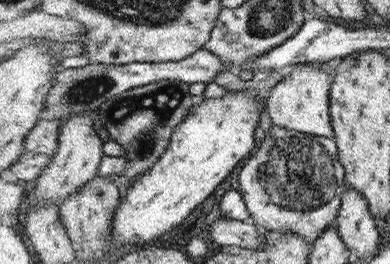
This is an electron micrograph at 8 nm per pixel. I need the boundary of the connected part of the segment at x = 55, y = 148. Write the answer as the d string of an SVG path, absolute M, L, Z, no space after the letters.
M40 120L27 137L27 149L30 152L46 154L53 158L59 152L62 123L56 120Z

